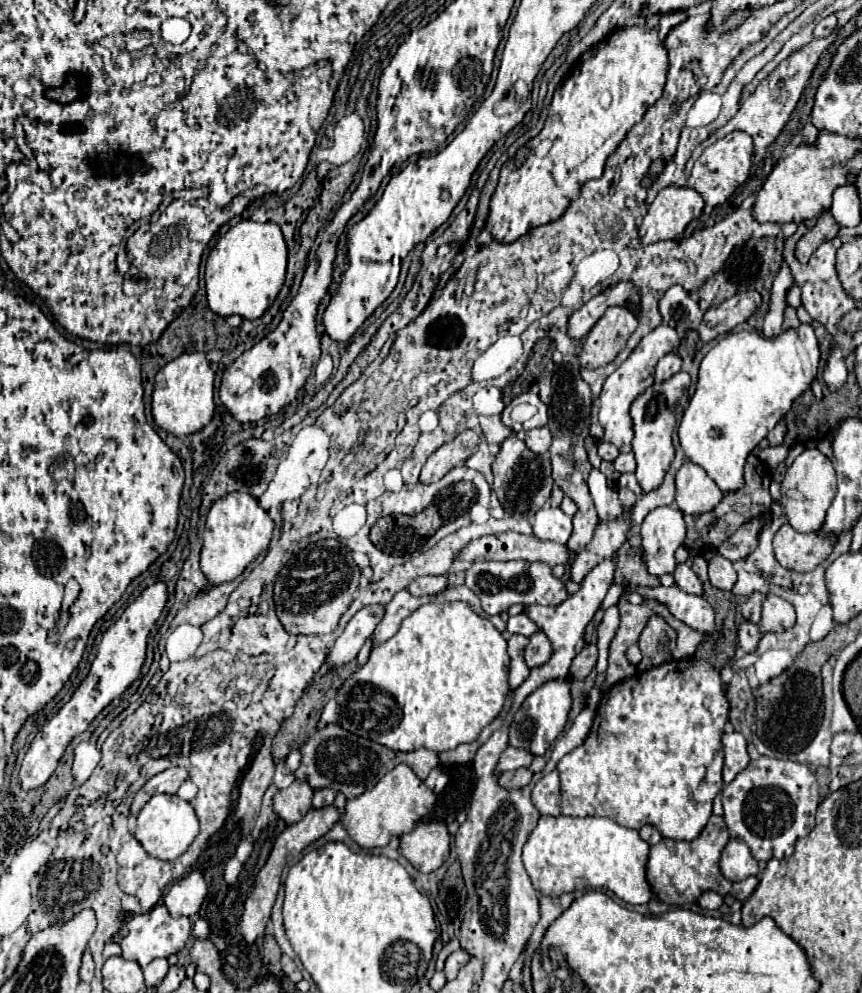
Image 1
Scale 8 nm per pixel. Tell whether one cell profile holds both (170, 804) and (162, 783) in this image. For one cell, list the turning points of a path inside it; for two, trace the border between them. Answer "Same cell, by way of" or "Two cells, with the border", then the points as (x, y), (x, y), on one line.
Two cells, with the border (134, 818), (156, 793), (177, 794)

